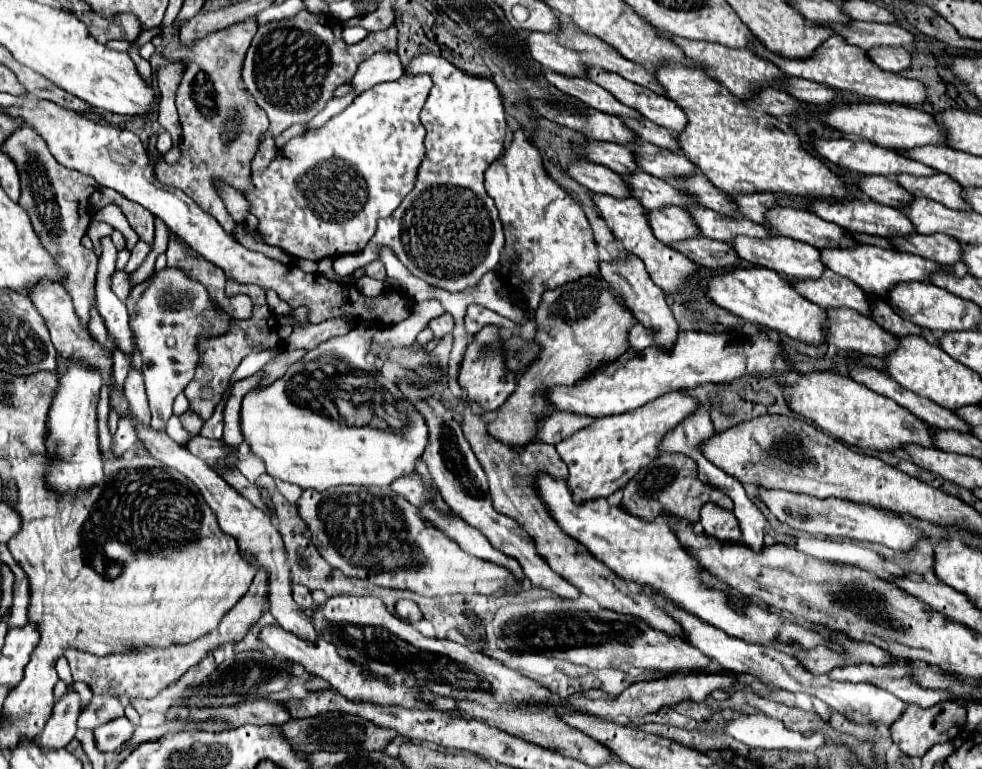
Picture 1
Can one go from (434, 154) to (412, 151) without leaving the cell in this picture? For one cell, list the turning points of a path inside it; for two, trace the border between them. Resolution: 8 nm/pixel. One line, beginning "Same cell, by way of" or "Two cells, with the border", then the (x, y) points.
Two cells, with the border (400, 205), (405, 196), (415, 187), (418, 167), (424, 158), (426, 130), (421, 124), (420, 113), (422, 113), (427, 98)

